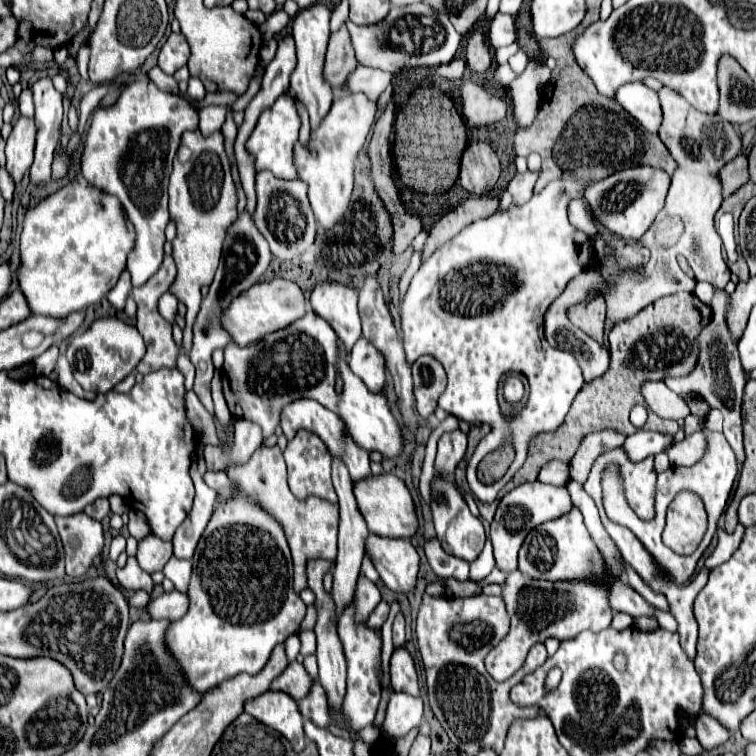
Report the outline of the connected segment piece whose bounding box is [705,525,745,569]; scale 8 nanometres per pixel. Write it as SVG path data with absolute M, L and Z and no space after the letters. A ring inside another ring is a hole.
M739 525L733 533L727 533L718 526L717 547L715 547L715 551L705 559L705 567L707 567L707 569L713 569L713 567L725 563L725 561L731 557L731 553L739 547L739 541L743 539L743 533L745 533L745 527L743 527L743 525Z

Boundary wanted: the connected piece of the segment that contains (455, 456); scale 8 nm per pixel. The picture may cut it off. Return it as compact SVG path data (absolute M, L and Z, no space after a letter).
M461 429L443 433L437 445L435 467L439 473L453 473L457 463L463 459L467 449L467 435Z

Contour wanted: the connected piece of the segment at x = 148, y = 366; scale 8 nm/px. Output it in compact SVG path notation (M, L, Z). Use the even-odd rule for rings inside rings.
M165 257L161 269L143 285L143 287L135 287L133 289L133 299L137 303L137 329L147 345L147 353L145 357L141 359L141 363L137 365L137 371L141 375L147 375L151 371L157 371L157 369L163 369L163 367L175 367L175 361L181 353L181 347L173 341L173 335L171 335L171 323L165 321L157 309L157 303L159 303L159 297L169 289L171 281L175 279L175 263L173 263L173 257Z

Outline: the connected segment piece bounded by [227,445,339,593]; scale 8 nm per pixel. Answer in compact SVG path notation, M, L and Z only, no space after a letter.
M275 445L271 449L261 447L253 453L253 457L245 465L235 465L227 469L227 475L239 483L243 489L241 493L259 501L283 527L291 555L295 565L295 591L299 593L307 585L305 577L305 563L307 559L327 559L335 563L337 557L337 523L339 523L339 509L333 503L321 501L319 497L309 497L299 501L287 487L287 471L281 449Z

